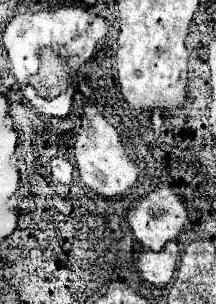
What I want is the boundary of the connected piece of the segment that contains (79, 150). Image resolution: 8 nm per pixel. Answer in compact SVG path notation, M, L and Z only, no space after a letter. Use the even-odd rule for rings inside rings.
M85 105L81 111L81 127L75 139L74 153L80 177L86 187L99 195L115 197L127 191L139 175L139 167L129 159L115 127L99 113L95 105Z

